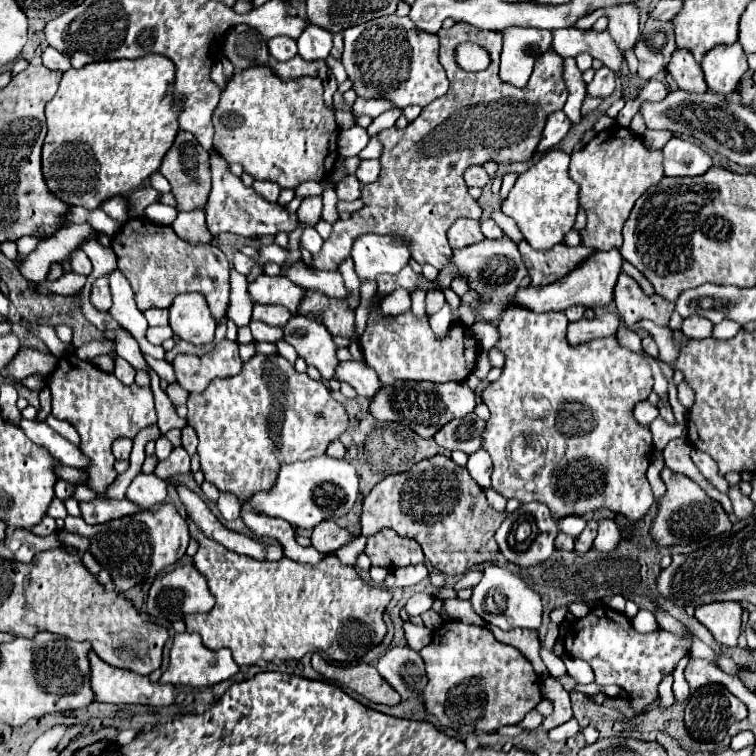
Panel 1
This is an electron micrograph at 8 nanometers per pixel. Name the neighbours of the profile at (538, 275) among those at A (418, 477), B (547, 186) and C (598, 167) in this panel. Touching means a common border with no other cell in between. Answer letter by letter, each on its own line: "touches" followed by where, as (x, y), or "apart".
A: apart
B: touches (540, 250)
C: touches (587, 246)

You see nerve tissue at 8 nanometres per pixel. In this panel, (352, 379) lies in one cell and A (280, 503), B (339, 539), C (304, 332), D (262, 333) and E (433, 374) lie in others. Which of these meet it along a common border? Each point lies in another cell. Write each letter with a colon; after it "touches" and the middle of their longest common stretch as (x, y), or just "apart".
A: apart
B: apart
C: touches (334, 369)
D: apart
E: touches (373, 370)

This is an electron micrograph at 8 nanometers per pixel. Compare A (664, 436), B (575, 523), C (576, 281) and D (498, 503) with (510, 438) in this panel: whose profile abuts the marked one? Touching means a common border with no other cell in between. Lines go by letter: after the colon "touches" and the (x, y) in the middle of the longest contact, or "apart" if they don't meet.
A: touches (651, 437)
B: touches (570, 514)
C: touches (537, 311)
D: touches (498, 492)

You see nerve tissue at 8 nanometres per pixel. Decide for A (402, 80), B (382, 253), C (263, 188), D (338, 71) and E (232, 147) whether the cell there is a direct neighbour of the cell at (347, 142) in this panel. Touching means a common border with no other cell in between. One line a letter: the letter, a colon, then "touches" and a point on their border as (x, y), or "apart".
A: apart
B: apart
C: apart
D: apart
E: touches (336, 143)

